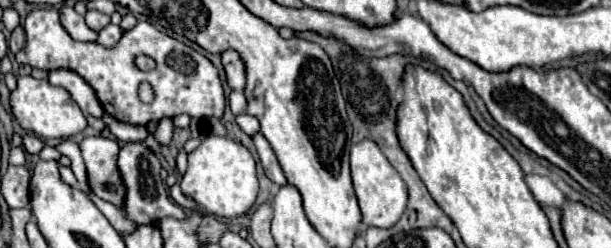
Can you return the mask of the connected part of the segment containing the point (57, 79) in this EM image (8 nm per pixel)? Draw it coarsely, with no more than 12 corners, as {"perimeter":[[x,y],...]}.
{"perimeter":[[56,69],[48,83],[62,87],[96,119],[104,109],[94,89],[74,71]]}

